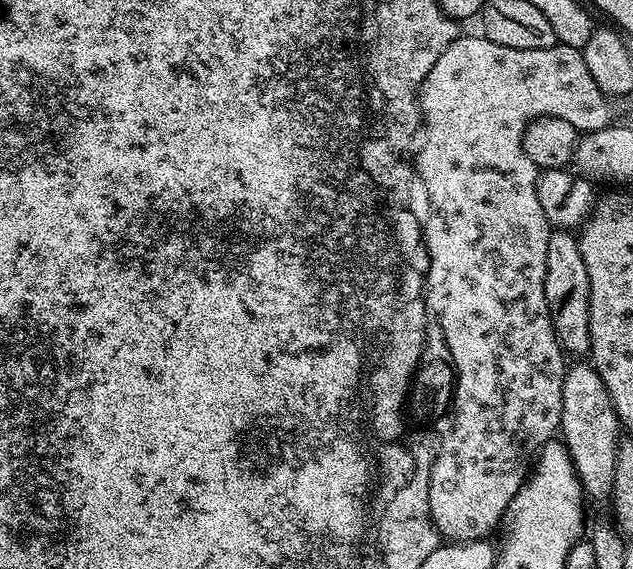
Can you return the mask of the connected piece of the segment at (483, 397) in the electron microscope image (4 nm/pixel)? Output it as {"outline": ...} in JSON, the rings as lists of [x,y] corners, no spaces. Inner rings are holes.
{"outline":[[[460,35],[455,39],[454,42],[444,51],[444,55],[440,55],[440,59],[436,59],[436,64],[432,67],[432,71],[428,71],[428,75],[422,80],[422,87],[418,90],[418,107],[420,110],[420,117],[423,122],[427,121],[426,125],[426,142],[422,145],[422,150],[418,153],[418,165],[416,161],[416,175],[422,179],[427,191],[427,195],[431,203],[435,207],[434,214],[430,218],[425,218],[424,221],[424,236],[426,238],[426,251],[428,256],[429,269],[426,272],[426,308],[434,316],[436,320],[442,325],[442,329],[446,332],[446,341],[450,341],[450,349],[454,349],[453,355],[449,358],[449,361],[453,365],[453,372],[456,374],[456,380],[454,381],[454,400],[453,407],[455,409],[455,425],[454,428],[449,430],[448,436],[445,441],[442,442],[440,448],[437,450],[438,458],[434,461],[434,470],[429,470],[428,476],[430,478],[430,518],[434,520],[434,526],[438,528],[439,534],[447,542],[450,543],[461,543],[463,541],[481,541],[489,538],[490,532],[494,528],[503,524],[506,516],[506,509],[512,503],[512,499],[516,495],[516,491],[520,491],[520,487],[526,482],[528,474],[531,472],[532,466],[538,456],[541,453],[544,446],[552,440],[555,440],[556,434],[561,430],[562,427],[562,408],[564,407],[564,375],[568,368],[568,357],[561,347],[561,343],[557,339],[557,331],[554,329],[553,319],[550,317],[550,311],[548,303],[545,301],[545,260],[547,258],[548,250],[548,239],[552,230],[550,221],[544,215],[544,207],[540,207],[540,199],[536,195],[536,187],[538,186],[538,174],[540,172],[537,165],[534,164],[534,160],[528,155],[528,151],[524,151],[524,143],[522,142],[522,136],[524,131],[530,122],[534,121],[538,117],[561,117],[564,111],[562,109],[570,109],[568,112],[568,119],[572,123],[572,127],[576,127],[579,131],[591,131],[600,128],[608,128],[615,120],[614,109],[612,106],[611,98],[606,96],[604,91],[600,91],[600,87],[596,87],[596,81],[592,79],[592,75],[588,71],[588,63],[584,63],[584,55],[581,49],[573,49],[572,46],[557,44],[552,47],[544,47],[543,49],[521,49],[520,47],[504,47],[500,43],[492,43],[484,35],[477,35],[478,37],[466,37],[466,35]]]}

